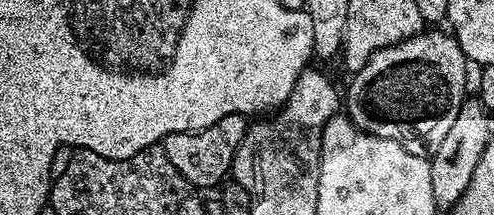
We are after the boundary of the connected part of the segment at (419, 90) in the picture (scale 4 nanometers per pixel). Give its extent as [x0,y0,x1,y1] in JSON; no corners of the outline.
[343,29,467,157]

